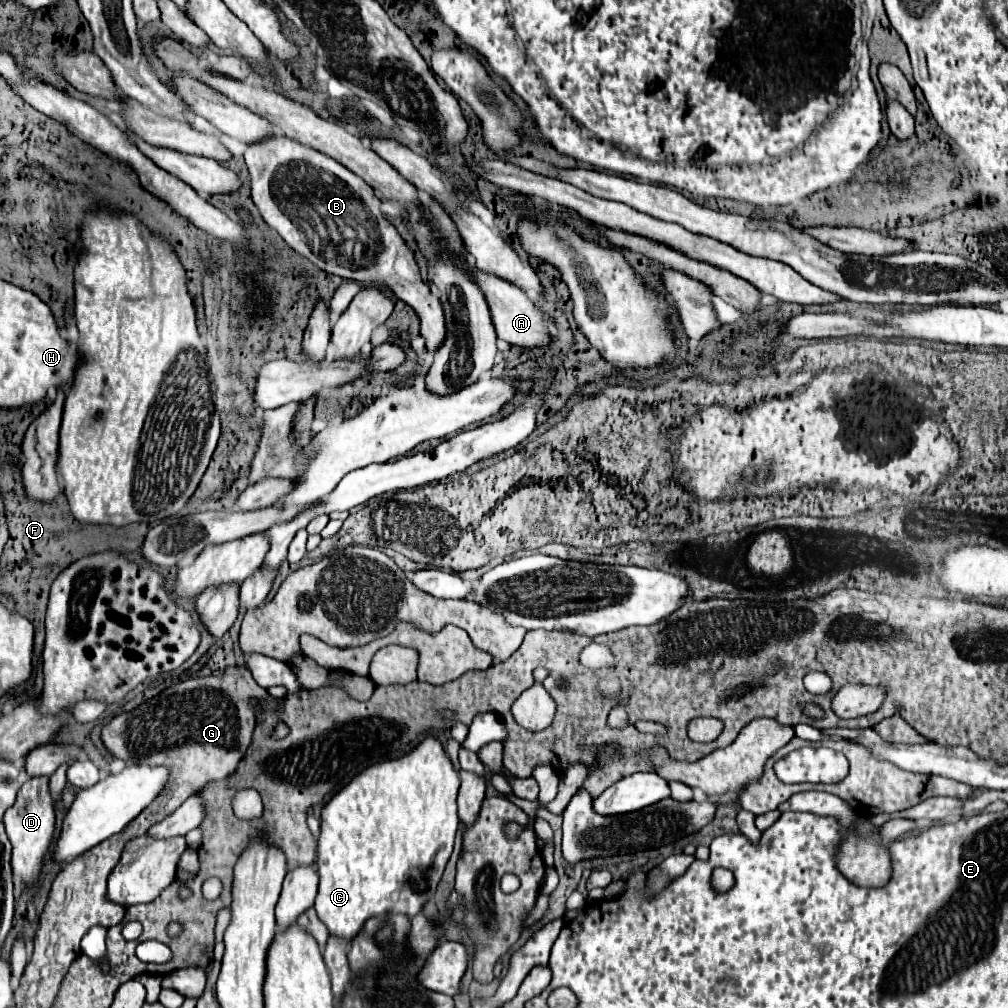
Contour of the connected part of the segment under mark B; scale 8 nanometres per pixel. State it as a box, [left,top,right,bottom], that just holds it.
[244,136,446,350]

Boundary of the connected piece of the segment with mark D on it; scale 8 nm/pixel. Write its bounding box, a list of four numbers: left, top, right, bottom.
[4,776,56,888]

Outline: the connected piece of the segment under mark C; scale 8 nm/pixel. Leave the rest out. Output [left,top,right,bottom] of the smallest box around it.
[314,736,460,942]

